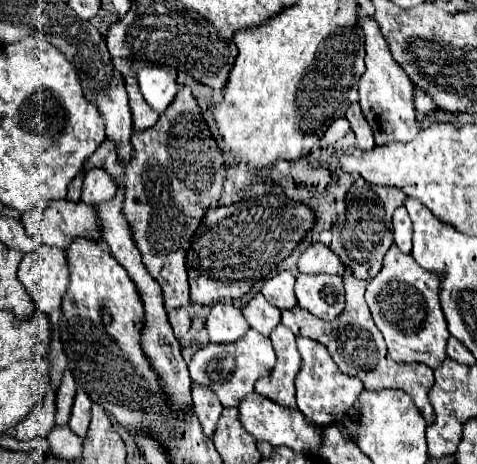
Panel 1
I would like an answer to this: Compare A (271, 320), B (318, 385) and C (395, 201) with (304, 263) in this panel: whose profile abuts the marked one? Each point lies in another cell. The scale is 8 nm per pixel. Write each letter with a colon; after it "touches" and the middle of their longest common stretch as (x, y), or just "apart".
A: apart
B: apart
C: touches (337, 256)

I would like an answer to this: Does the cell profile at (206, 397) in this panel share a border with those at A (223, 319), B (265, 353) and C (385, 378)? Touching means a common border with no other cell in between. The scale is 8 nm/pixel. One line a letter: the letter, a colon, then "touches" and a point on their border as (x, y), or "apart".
A: apart
B: touches (211, 390)
C: apart

